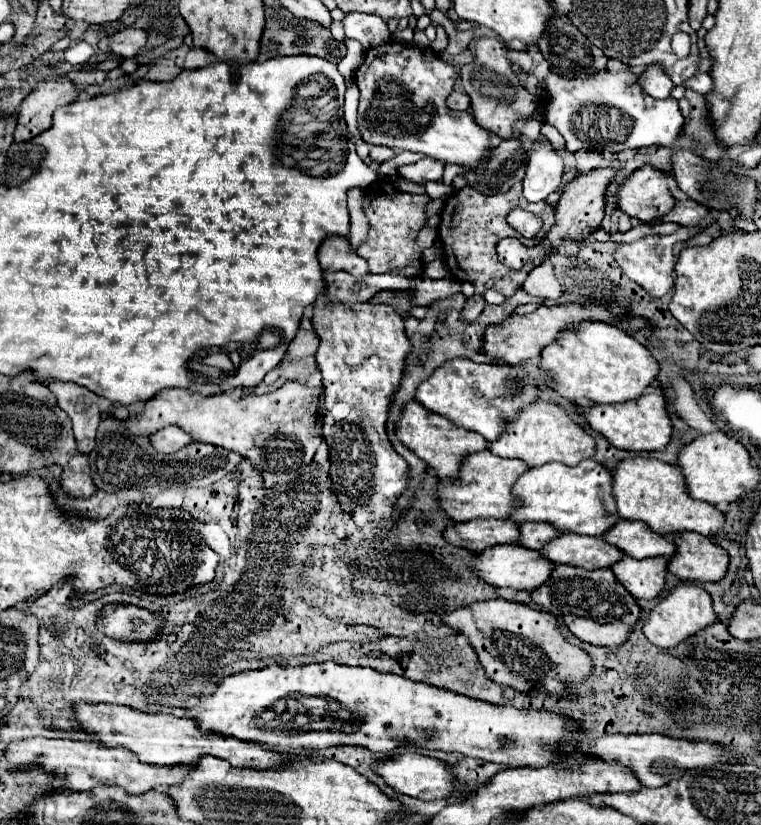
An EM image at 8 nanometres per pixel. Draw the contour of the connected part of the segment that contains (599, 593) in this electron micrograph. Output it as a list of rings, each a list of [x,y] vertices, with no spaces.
[[[554,565],[550,579],[532,591],[532,601],[548,613],[560,617],[568,631],[584,643],[618,647],[630,635],[632,625],[640,617],[636,599],[616,581],[610,569],[586,571],[572,565]]]

